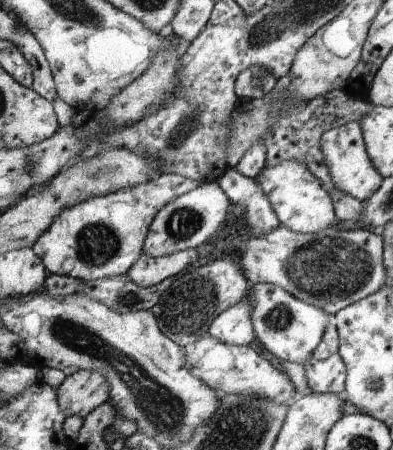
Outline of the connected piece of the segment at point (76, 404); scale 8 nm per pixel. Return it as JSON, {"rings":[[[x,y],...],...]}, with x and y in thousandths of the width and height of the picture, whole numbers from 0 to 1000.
{"rings":[[[201,824],[170,836],[145,862],[150,898],[170,924],[224,927],[247,904],[277,891],[275,842],[249,824]]]}

